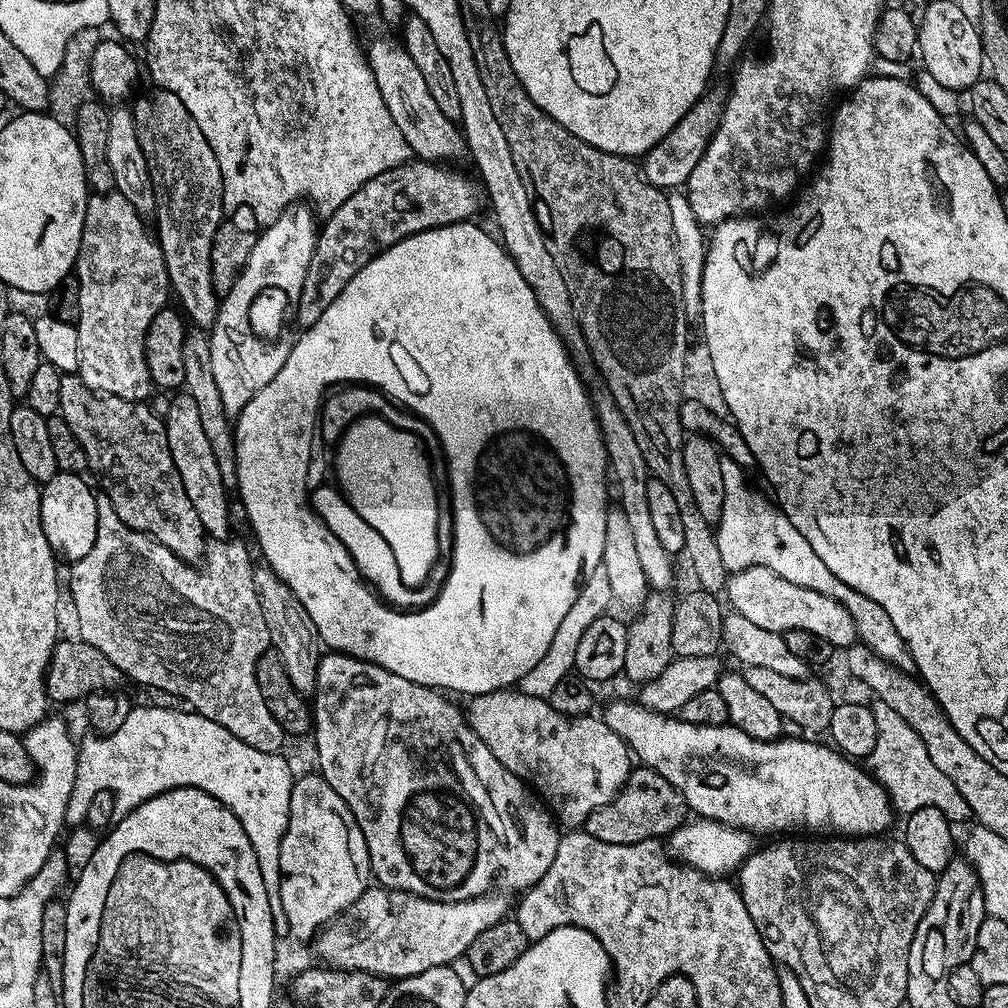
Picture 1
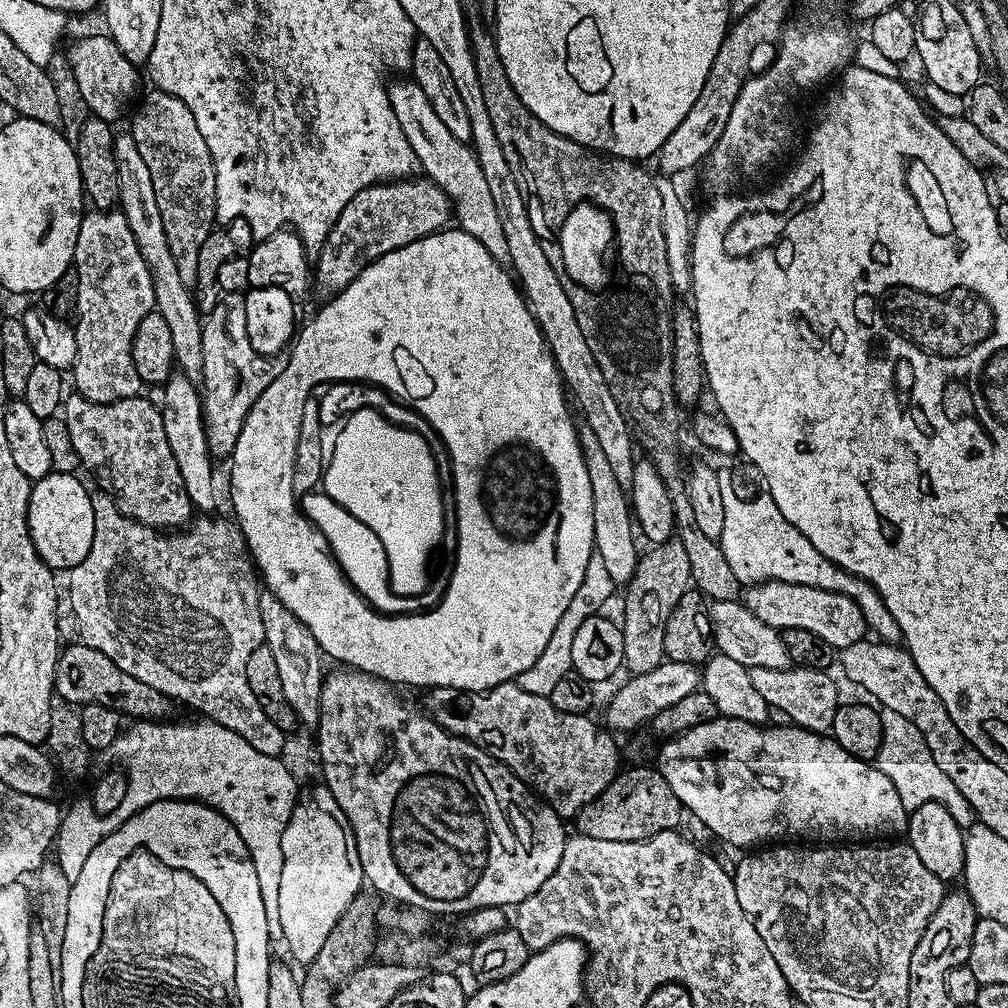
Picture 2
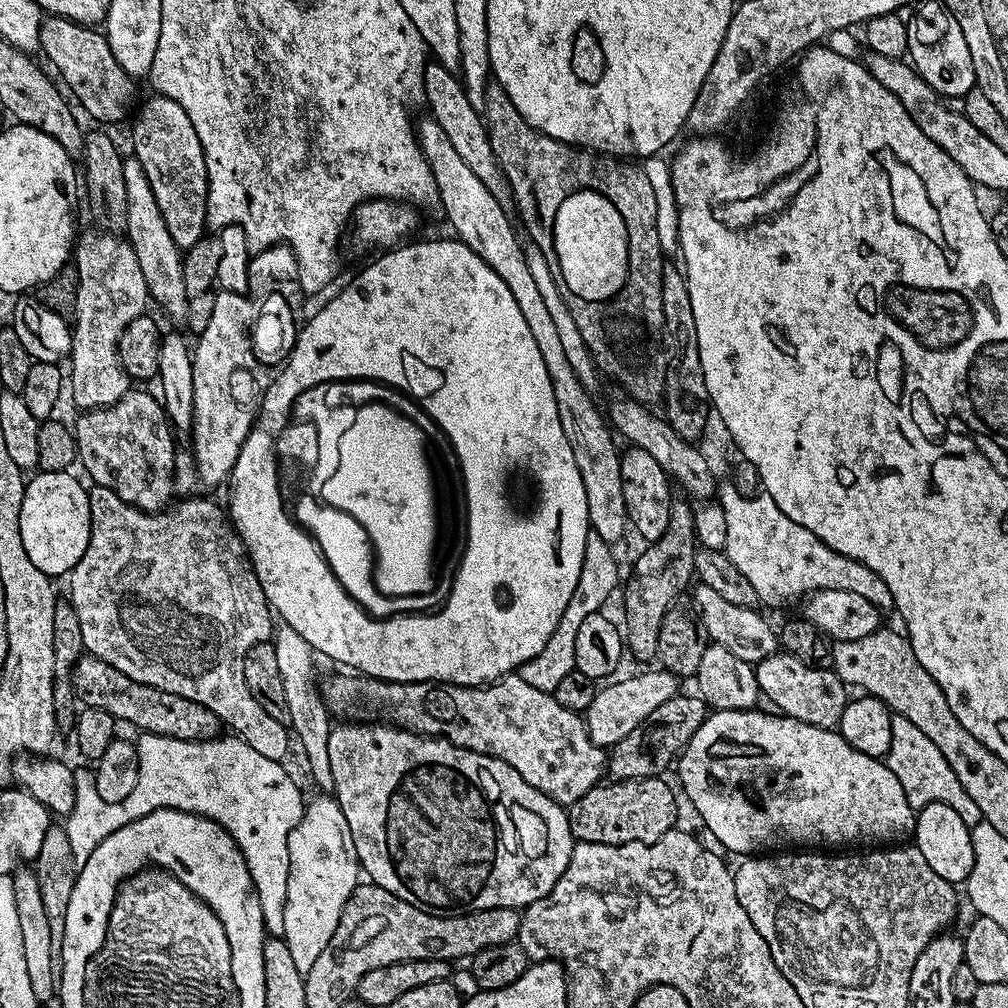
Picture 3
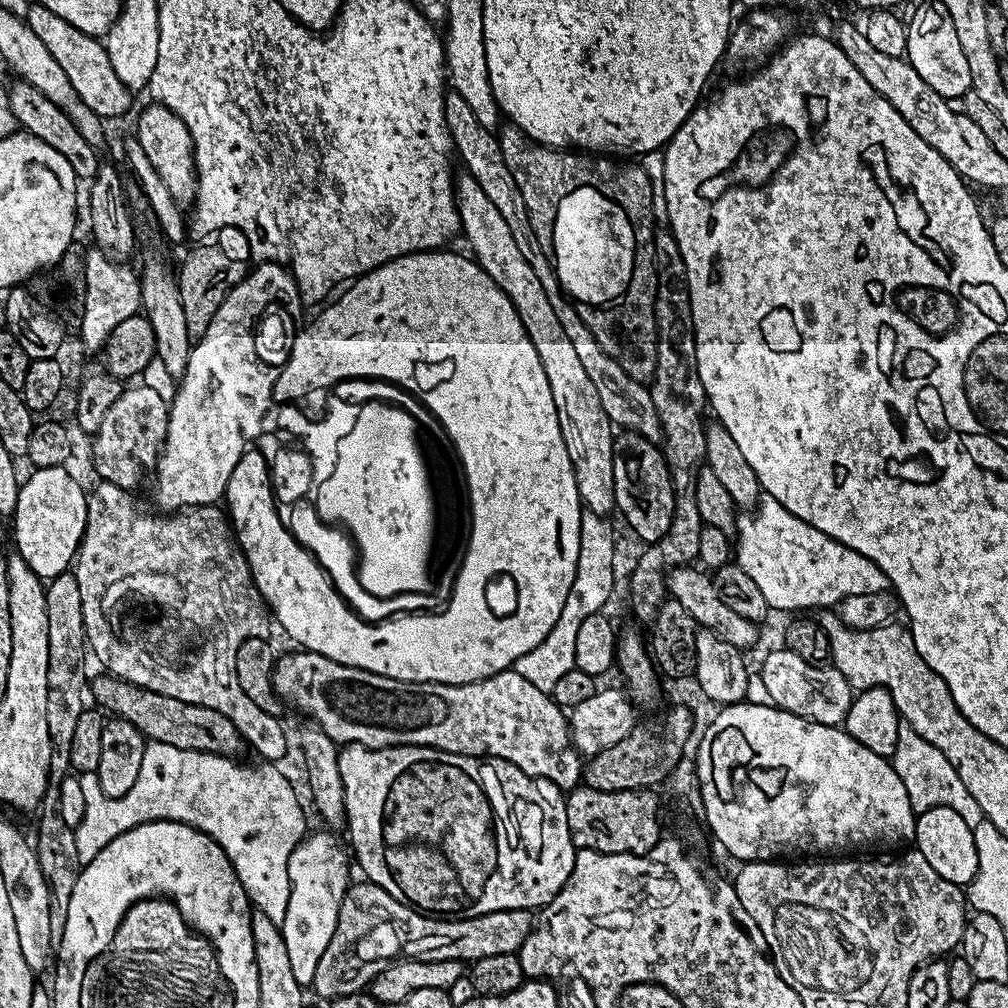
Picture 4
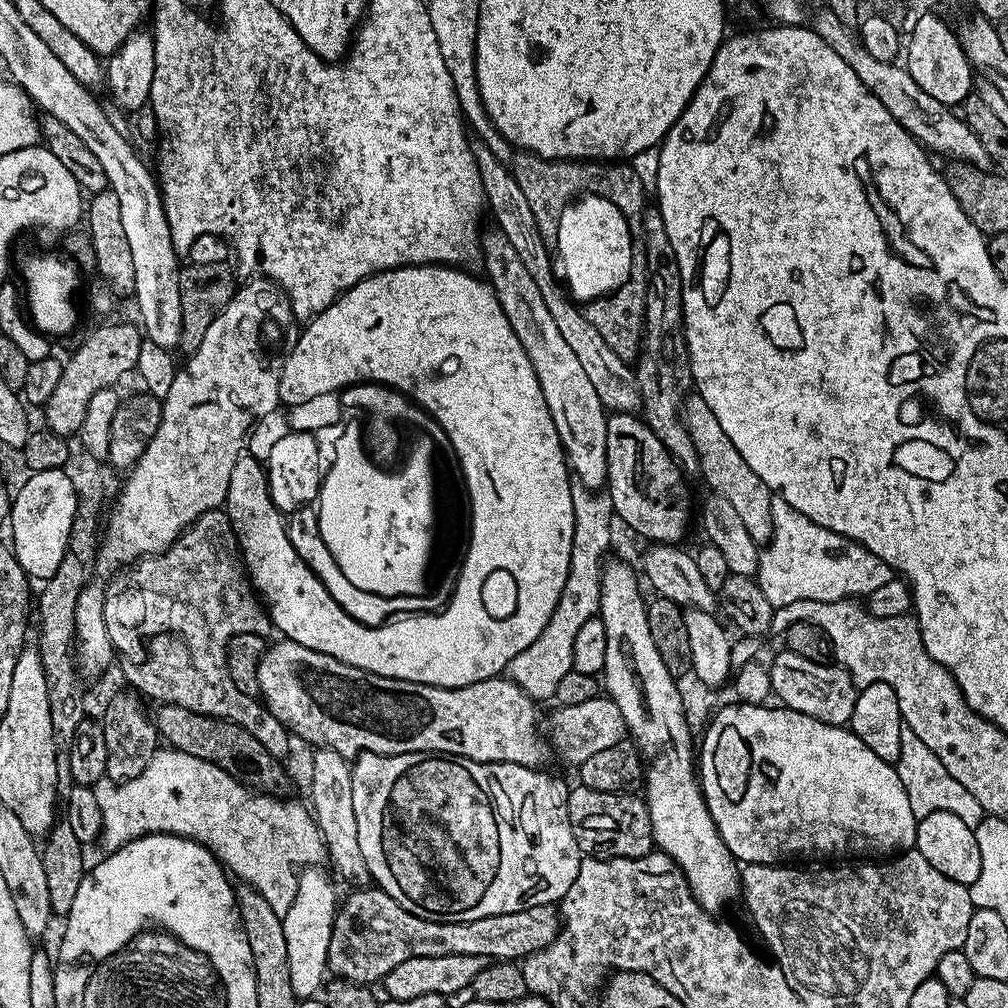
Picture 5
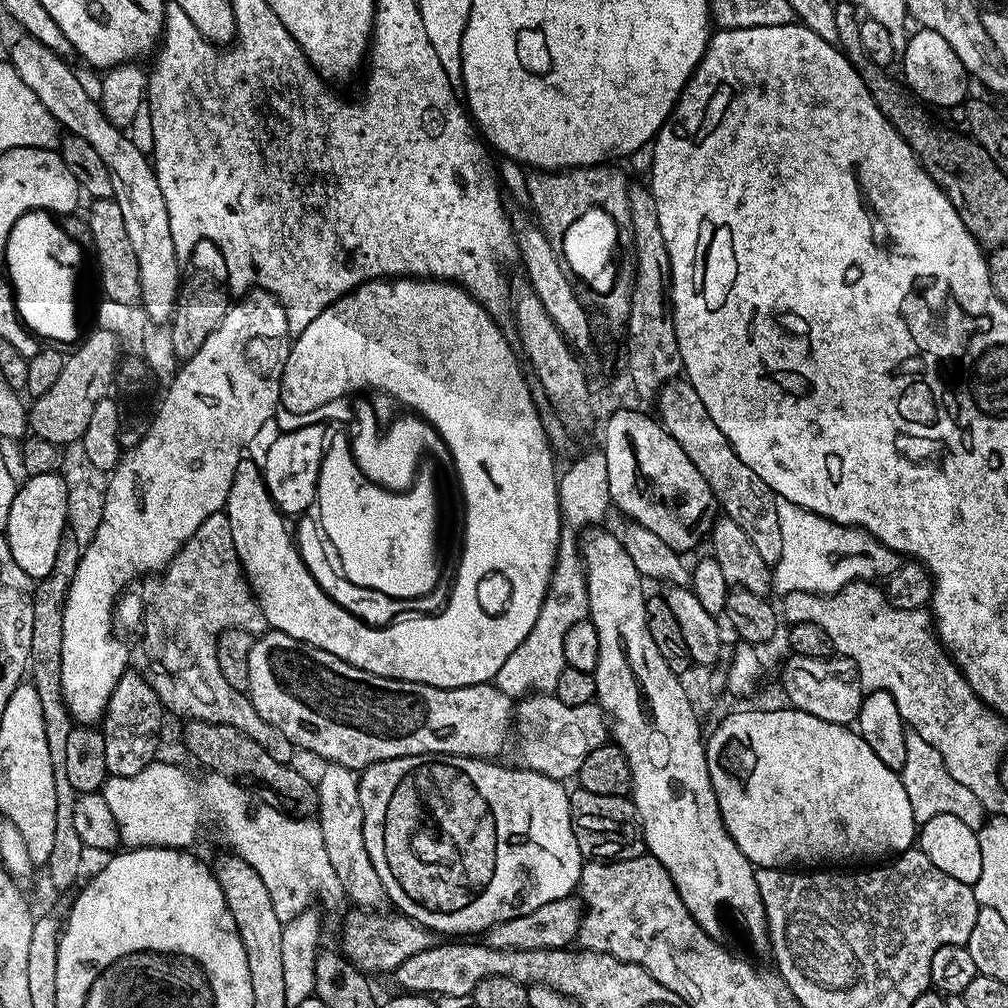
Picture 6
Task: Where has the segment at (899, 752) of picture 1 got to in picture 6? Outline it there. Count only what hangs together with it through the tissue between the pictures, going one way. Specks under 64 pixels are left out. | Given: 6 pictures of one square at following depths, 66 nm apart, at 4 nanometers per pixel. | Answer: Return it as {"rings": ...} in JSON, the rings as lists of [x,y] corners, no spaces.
{"rings":[[[906,727],[906,766],[900,771],[900,781],[906,786],[906,795],[910,797],[910,810],[914,810],[917,825],[922,825],[938,814],[954,814],[954,818],[962,818],[966,826],[980,829],[986,819],[984,803],[974,798],[971,790],[966,790],[962,782],[954,779],[954,774],[946,770],[946,762],[942,762],[942,754],[922,738],[913,728]]]}

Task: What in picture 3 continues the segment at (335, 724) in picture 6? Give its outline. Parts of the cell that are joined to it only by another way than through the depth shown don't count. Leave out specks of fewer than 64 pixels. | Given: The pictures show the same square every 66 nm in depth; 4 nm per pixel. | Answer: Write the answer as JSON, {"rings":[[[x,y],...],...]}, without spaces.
{"rings":[[[363,674],[344,675],[348,676],[328,676],[324,681],[321,679],[318,684],[320,697],[324,700],[324,705],[328,708],[329,713],[331,713],[333,717],[340,716],[336,718],[339,718],[341,721],[376,722],[381,720],[385,725],[394,728],[404,728],[407,732],[417,732],[419,736],[438,736],[442,740],[450,741],[452,744],[457,744],[463,748],[469,748],[472,752],[481,752],[487,756],[493,756],[502,762],[506,762],[510,766],[514,766],[514,770],[518,770],[518,774],[522,774],[522,778],[526,778],[526,782],[530,782],[530,786],[534,786],[534,790],[542,790],[542,794],[546,794],[553,802],[565,806],[570,806],[574,802],[578,802],[578,798],[582,798],[582,794],[586,794],[605,779],[606,756],[602,749],[590,738],[585,717],[579,712],[566,710],[566,706],[558,706],[558,702],[552,697],[550,692],[543,692],[542,690],[536,689],[535,686],[530,686],[530,682],[522,682],[522,678],[518,674],[502,676],[499,680],[483,686],[441,684],[439,682],[429,682],[427,680],[414,682],[413,684],[399,684],[393,680],[375,680],[373,676],[365,676]]]}

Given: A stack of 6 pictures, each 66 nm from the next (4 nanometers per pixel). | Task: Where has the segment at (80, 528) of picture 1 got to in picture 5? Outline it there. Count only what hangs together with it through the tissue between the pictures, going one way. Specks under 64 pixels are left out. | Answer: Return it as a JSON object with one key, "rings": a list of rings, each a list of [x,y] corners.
{"rings":[[[64,468],[34,472],[24,481],[10,500],[10,547],[24,573],[33,581],[43,582],[52,577],[54,570],[62,566],[62,558],[69,555],[68,539],[76,512],[76,494]]]}

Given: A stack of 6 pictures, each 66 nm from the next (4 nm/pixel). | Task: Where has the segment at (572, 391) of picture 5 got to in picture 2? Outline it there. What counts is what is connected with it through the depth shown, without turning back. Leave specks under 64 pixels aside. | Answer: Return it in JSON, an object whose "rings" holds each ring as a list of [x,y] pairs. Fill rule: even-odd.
{"rings":[[[405,78],[393,84],[391,81],[387,90],[394,118],[398,118],[398,126],[402,126],[402,134],[406,134],[410,150],[414,150],[419,171],[448,195],[455,223],[470,234],[470,238],[482,242],[493,258],[507,261],[508,247],[506,233],[502,230],[502,217],[498,214],[498,206],[494,206],[494,194],[490,194],[490,186],[482,174],[482,166],[478,166],[475,152],[465,141],[450,134],[448,127],[438,119],[434,106],[430,106],[426,94],[422,94],[422,86],[418,86],[415,80]],[[584,426],[579,429],[578,435],[580,448],[584,451],[586,470],[590,474],[590,494],[594,494],[594,542],[596,543],[594,555],[602,558],[613,585],[624,586],[631,580],[638,559],[638,551],[636,552],[638,532],[634,527],[630,496],[625,485],[620,484],[618,478],[614,478],[614,470],[610,470],[610,462],[606,454],[602,454],[602,446],[598,446],[598,438],[594,436],[594,430]]]}

